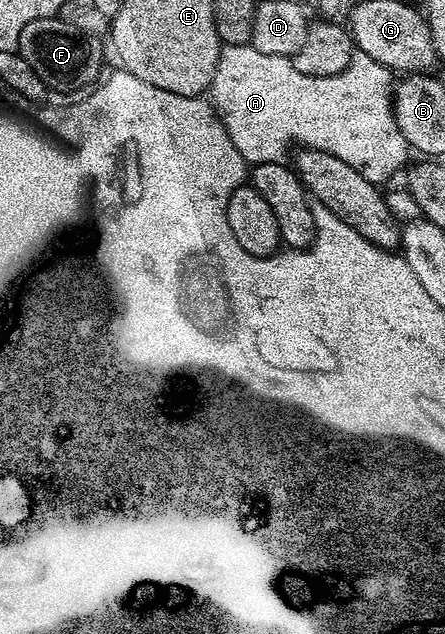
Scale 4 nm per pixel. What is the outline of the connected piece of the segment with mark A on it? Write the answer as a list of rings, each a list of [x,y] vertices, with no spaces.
[[[250,43],[228,44],[218,55],[216,74],[208,89],[208,100],[222,119],[224,130],[228,130],[232,146],[240,150],[247,165],[283,162],[291,155],[290,147],[298,144],[302,148],[315,148],[332,154],[340,158],[340,162],[348,162],[352,170],[380,186],[405,167],[409,161],[408,154],[410,155],[407,139],[396,126],[393,85],[394,76],[390,69],[360,51],[354,52],[348,66],[338,74],[332,74],[331,77],[312,77],[309,74],[300,74],[291,57],[260,54],[260,50],[253,48]]]

